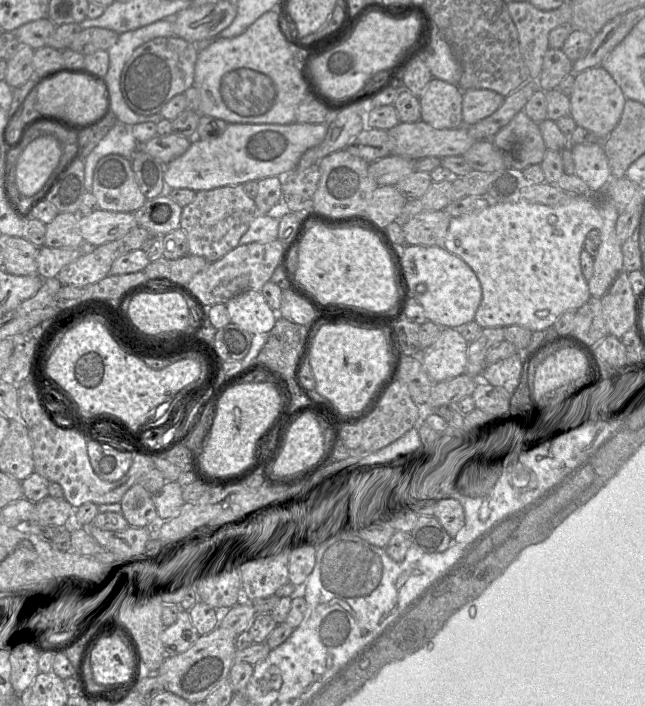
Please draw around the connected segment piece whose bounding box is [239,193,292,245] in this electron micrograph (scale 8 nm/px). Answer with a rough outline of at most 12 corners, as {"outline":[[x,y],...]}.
{"outline":[[281,202],[254,218],[239,245],[277,240],[286,213]]}

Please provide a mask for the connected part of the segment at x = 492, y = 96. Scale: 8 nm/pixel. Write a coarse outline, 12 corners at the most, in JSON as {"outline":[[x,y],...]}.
{"outline":[[488,89],[463,91],[462,126],[493,114],[502,95]]}

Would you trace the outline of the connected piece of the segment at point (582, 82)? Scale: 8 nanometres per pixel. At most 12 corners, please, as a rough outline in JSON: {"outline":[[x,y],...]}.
{"outline":[[601,66],[574,77],[569,116],[605,140],[626,98]]}

